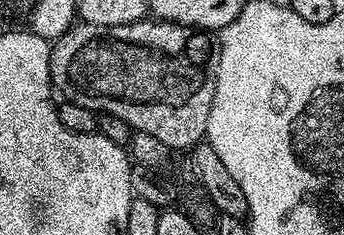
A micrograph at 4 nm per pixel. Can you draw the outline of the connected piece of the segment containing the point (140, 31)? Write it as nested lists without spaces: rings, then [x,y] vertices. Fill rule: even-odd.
[[[144,18],[115,28],[79,22],[51,44],[51,87],[63,95],[66,103],[121,118],[135,132],[153,134],[169,149],[191,150],[207,135],[218,65],[217,40],[207,30],[186,28],[184,24],[170,24],[158,18]]]

